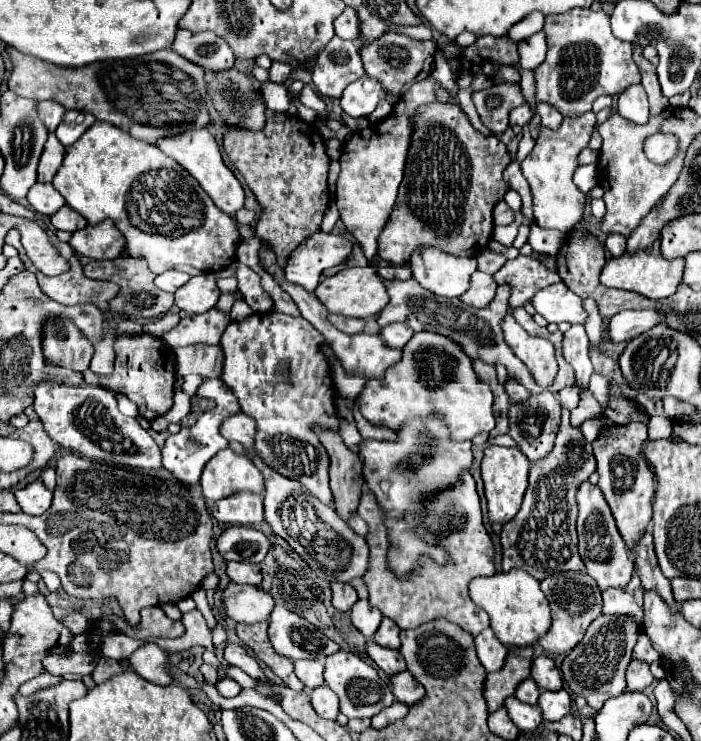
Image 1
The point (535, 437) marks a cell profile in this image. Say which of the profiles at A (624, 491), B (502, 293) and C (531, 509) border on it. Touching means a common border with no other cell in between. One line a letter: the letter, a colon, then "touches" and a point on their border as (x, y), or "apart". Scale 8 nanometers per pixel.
A: apart
B: touches (538, 393)
C: touches (554, 440)

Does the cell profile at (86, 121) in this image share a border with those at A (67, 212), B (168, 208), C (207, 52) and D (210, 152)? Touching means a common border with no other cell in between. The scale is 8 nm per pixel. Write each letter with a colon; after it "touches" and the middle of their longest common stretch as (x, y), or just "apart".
A: apart
B: touches (82, 134)
C: apart
D: apart

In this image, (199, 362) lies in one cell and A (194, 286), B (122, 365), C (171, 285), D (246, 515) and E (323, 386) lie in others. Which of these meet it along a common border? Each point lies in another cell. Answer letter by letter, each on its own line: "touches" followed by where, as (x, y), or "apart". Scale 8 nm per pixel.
A: apart
B: touches (174, 361)
C: apart
D: apart
E: touches (223, 359)

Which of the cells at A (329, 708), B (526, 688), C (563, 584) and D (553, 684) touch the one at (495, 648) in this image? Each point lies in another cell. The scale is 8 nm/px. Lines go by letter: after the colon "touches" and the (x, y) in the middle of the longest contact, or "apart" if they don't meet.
A: apart
B: apart
C: apart
D: apart

